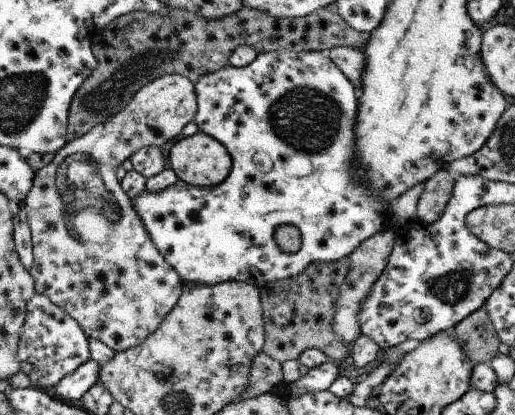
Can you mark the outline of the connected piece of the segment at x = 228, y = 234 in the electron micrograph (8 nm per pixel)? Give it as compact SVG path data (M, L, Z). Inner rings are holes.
M278 50L260 53L258 56L246 66L236 67L230 64L216 70L204 74L198 78L198 82L194 83L197 98L197 111L194 122L198 126L198 130L213 136L232 157L232 169L224 182L211 187L195 187L178 180L176 184L172 184L165 188L162 192L150 192L147 189L138 194L136 198L130 198L138 218L142 220L142 224L146 232L150 235L150 240L154 246L158 248L158 252L162 253L162 258L176 270L176 274L180 276L182 282L194 282L194 284L204 286L216 286L216 284L224 284L224 282L246 282L254 286L259 286L268 281L279 281L280 279L289 279L300 274L307 265L313 263L334 262L346 257L354 252L362 242L366 241L376 232L390 225L389 217L391 216L390 208L392 203L386 202L386 198L382 198L380 194L374 194L368 188L368 182L364 178L364 173L360 174L358 166L354 164L356 160L356 136L354 136L354 124L356 124L356 114L358 114L358 96L354 94L356 87L351 83L340 69L330 60L328 53L325 51L302 51L295 53L294 51ZM282 225L294 225L299 228L301 234L300 250L294 254L280 250L274 238L274 230Z

